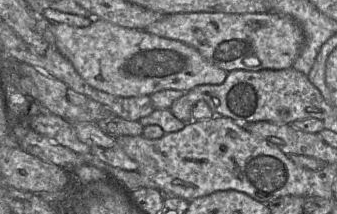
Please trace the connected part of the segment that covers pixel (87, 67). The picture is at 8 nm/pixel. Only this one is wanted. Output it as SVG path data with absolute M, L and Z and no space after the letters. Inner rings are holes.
M93 18L87 27L51 24L60 53L93 88L119 97L136 97L166 90L189 91L199 85L219 85L227 71L206 61L194 47L145 30L122 27Z

